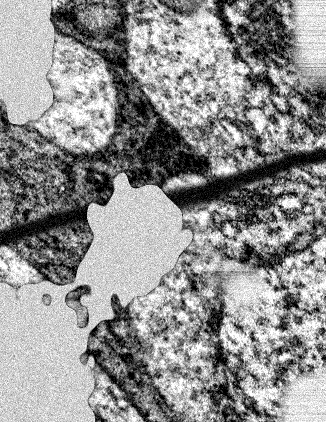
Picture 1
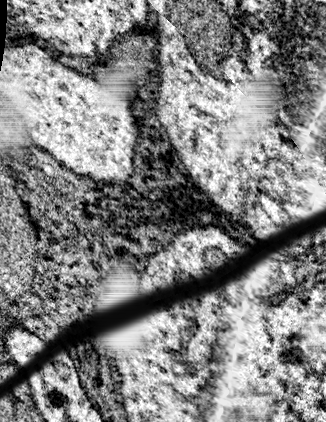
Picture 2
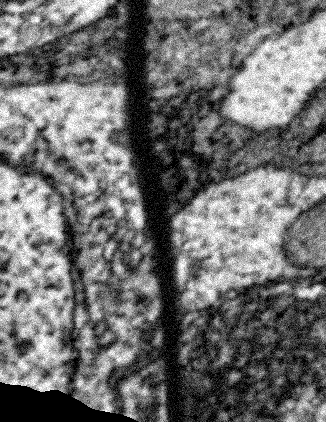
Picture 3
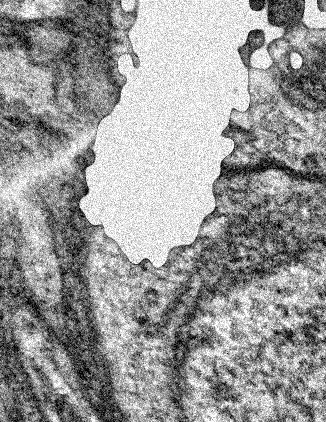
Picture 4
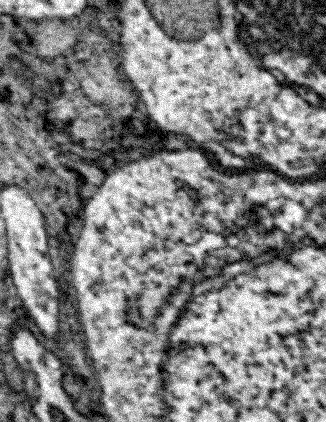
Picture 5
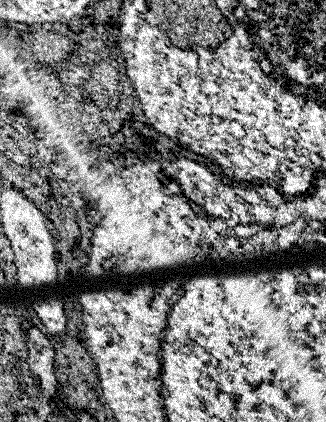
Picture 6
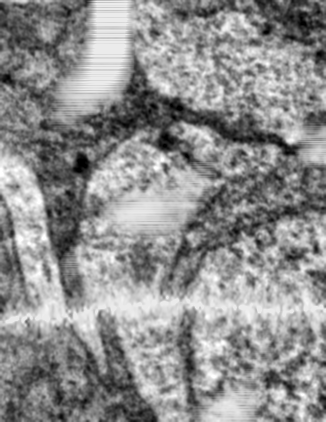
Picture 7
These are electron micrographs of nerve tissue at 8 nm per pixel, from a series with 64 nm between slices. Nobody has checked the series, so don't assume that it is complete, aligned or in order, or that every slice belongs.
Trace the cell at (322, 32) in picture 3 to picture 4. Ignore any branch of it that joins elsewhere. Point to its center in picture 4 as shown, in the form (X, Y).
(11, 78)

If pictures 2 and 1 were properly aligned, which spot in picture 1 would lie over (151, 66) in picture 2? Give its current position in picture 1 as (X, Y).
(116, 16)

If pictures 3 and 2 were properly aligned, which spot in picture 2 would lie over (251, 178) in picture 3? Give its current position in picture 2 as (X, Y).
(175, 128)

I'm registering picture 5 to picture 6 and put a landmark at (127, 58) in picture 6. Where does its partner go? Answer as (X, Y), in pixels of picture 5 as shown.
(130, 54)

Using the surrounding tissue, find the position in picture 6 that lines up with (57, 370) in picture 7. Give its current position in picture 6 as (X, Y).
(24, 363)

